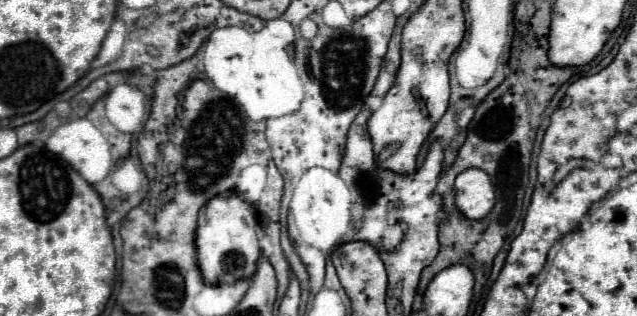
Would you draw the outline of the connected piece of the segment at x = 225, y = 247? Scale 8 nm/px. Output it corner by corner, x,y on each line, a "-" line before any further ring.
215,196
211,198
201,210
199,210
199,222
195,232
195,244
197,244
197,260
199,268
203,272
203,278
209,284
223,284
223,282
237,282
241,278
251,278
257,270
257,258
259,258
259,244
257,244
257,214
251,210
251,204
237,198
237,196

